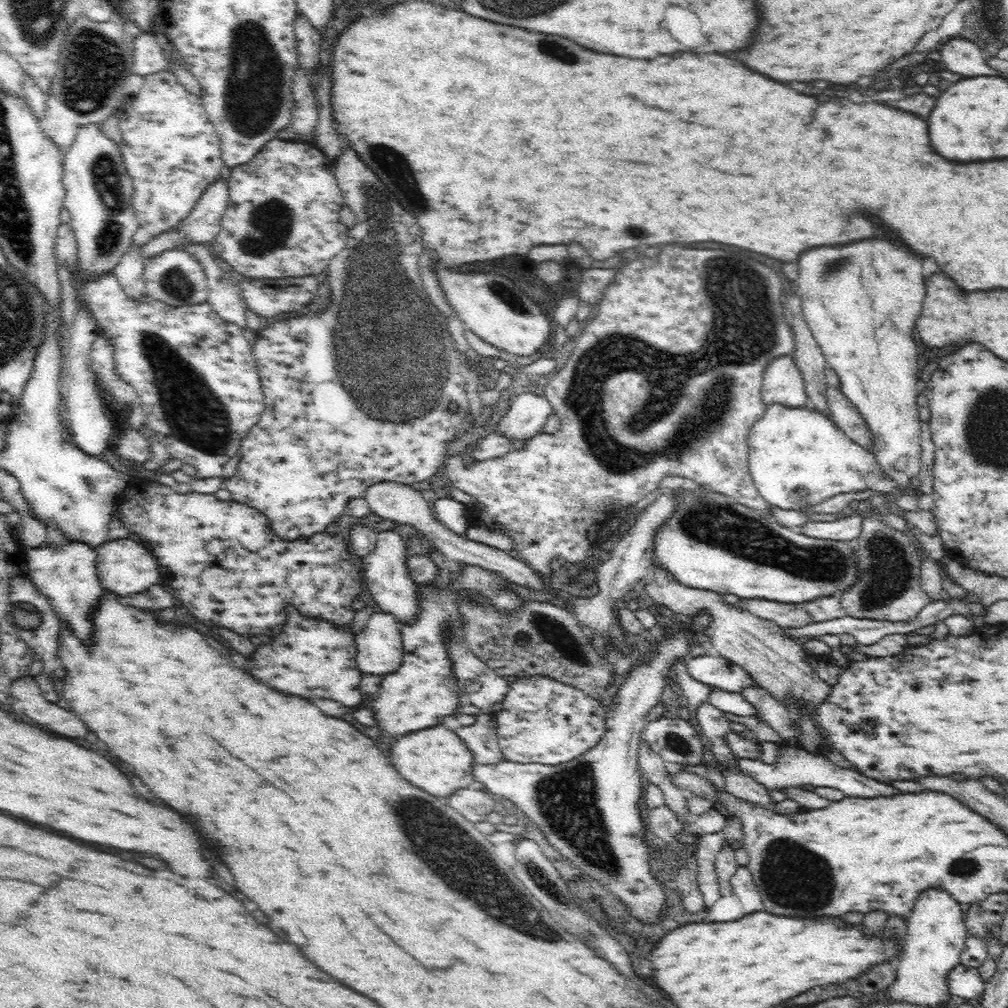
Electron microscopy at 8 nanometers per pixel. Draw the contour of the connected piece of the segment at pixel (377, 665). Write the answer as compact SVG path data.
M377 609L366 628L354 634L353 660L365 675L396 672L401 662L401 626L389 613Z

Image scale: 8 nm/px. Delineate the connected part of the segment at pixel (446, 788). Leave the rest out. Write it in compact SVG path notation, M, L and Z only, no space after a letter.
M442 725L398 736L398 740L390 746L390 756L390 762L404 779L432 796L449 798L458 788L472 788L476 784L476 779L469 770L475 760L468 745L454 731Z

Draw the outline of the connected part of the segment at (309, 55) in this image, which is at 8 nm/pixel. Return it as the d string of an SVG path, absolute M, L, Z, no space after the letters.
M303 13L296 14L296 18L294 18L294 32L298 43L297 52L300 66L310 68L310 70L320 68L320 64L322 64L322 58L320 58L322 48L320 46L322 46L323 40L320 36L321 32L310 24Z

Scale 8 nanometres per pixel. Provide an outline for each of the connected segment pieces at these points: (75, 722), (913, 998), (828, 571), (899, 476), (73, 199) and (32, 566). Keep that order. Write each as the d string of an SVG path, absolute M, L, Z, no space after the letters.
M26 676L12 680L12 694L18 700L18 706L24 708L24 712L30 718L40 722L48 730L64 734L68 738L86 738L86 724L68 710L52 702L46 702L38 690L34 677Z
M928 889L920 893L914 902L910 918L906 917L908 919L908 936L906 936L906 944L904 944L904 956L896 964L898 980L886 992L888 998L892 998L892 1001L910 1002L910 1004L924 1005L925 1007L940 1007L942 1002L950 1000L951 994L947 985L948 972L956 964L961 964L960 954L964 952L964 946L966 946L967 926L964 916L960 903L948 892L940 889Z
M705 484L680 488L680 490L674 492L674 495L676 495L676 499L680 499L680 504L674 510L674 514L660 526L662 527L662 532L656 536L656 564L658 566L664 566L662 571L672 572L673 579L678 580L678 583L699 590L718 592L722 595L736 595L740 599L760 599L784 604L804 604L822 599L823 597L834 596L840 598L845 591L848 591L859 580L860 572L857 564L860 563L857 563L854 547L852 547L849 541L824 540L810 538L803 534L796 534L795 530L777 523L771 515L764 515L759 511L748 508L742 503L738 503L732 497L712 490L708 486L705 486Z
M864 240L864 242L856 242L856 244L848 244L848 246L836 246L836 248L814 248L814 250L808 250L800 256L798 260L798 266L800 266L800 276L798 276L798 294L802 298L801 310L804 315L806 324L811 330L812 336L816 339L816 342L822 349L822 354L827 362L827 367L836 371L840 380L840 387L838 393L842 399L848 400L856 406L860 411L862 418L866 421L871 436L873 436L874 442L872 443L871 453L875 456L875 459L879 461L879 465L883 468L883 471L895 481L895 494L909 494L915 493L916 489L912 488L910 480L912 478L919 478L920 475L920 456L922 456L922 449L920 446L920 430L921 420L918 416L918 344L916 339L912 335L912 324L916 324L916 316L920 316L920 308L922 308L922 302L924 302L924 272L922 272L922 260L912 256L908 250L904 250L902 246L894 244L894 242L888 242L888 240Z
M98 126L78 128L76 142L66 152L62 166L64 206L70 214L69 226L78 240L77 268L81 278L113 273L141 227L130 204L133 184L122 161L119 144L106 138Z
M67 540L61 549L44 546L21 546L28 577L40 594L43 594L53 606L58 619L72 628L72 632L80 632L80 640L88 640L92 636L92 624L88 624L90 612L96 608L103 589L96 571L97 555L95 549L83 542Z

